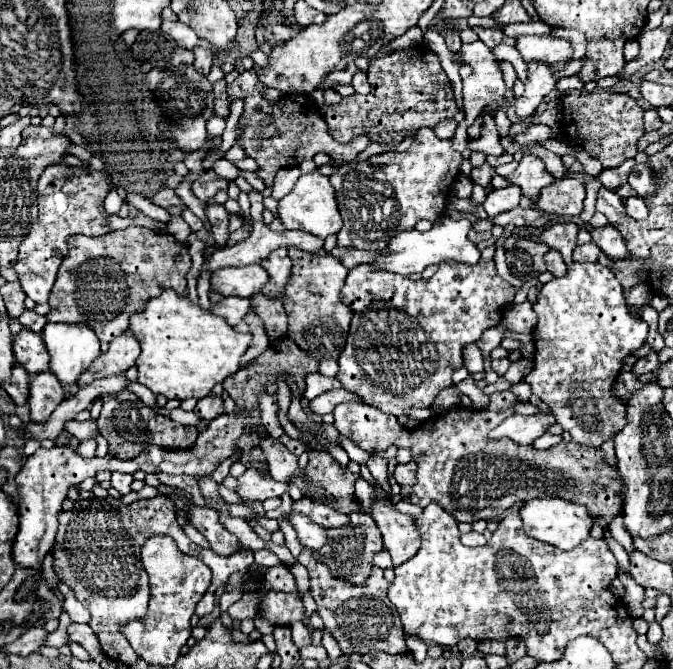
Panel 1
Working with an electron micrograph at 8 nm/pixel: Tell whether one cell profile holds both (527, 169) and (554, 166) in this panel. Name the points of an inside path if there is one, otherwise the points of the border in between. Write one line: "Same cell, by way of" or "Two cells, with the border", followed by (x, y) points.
Two cells, with the border (528, 152), (536, 154), (536, 156), (539, 156), (543, 160), (543, 163), (546, 165), (546, 170), (555, 178), (555, 180)

